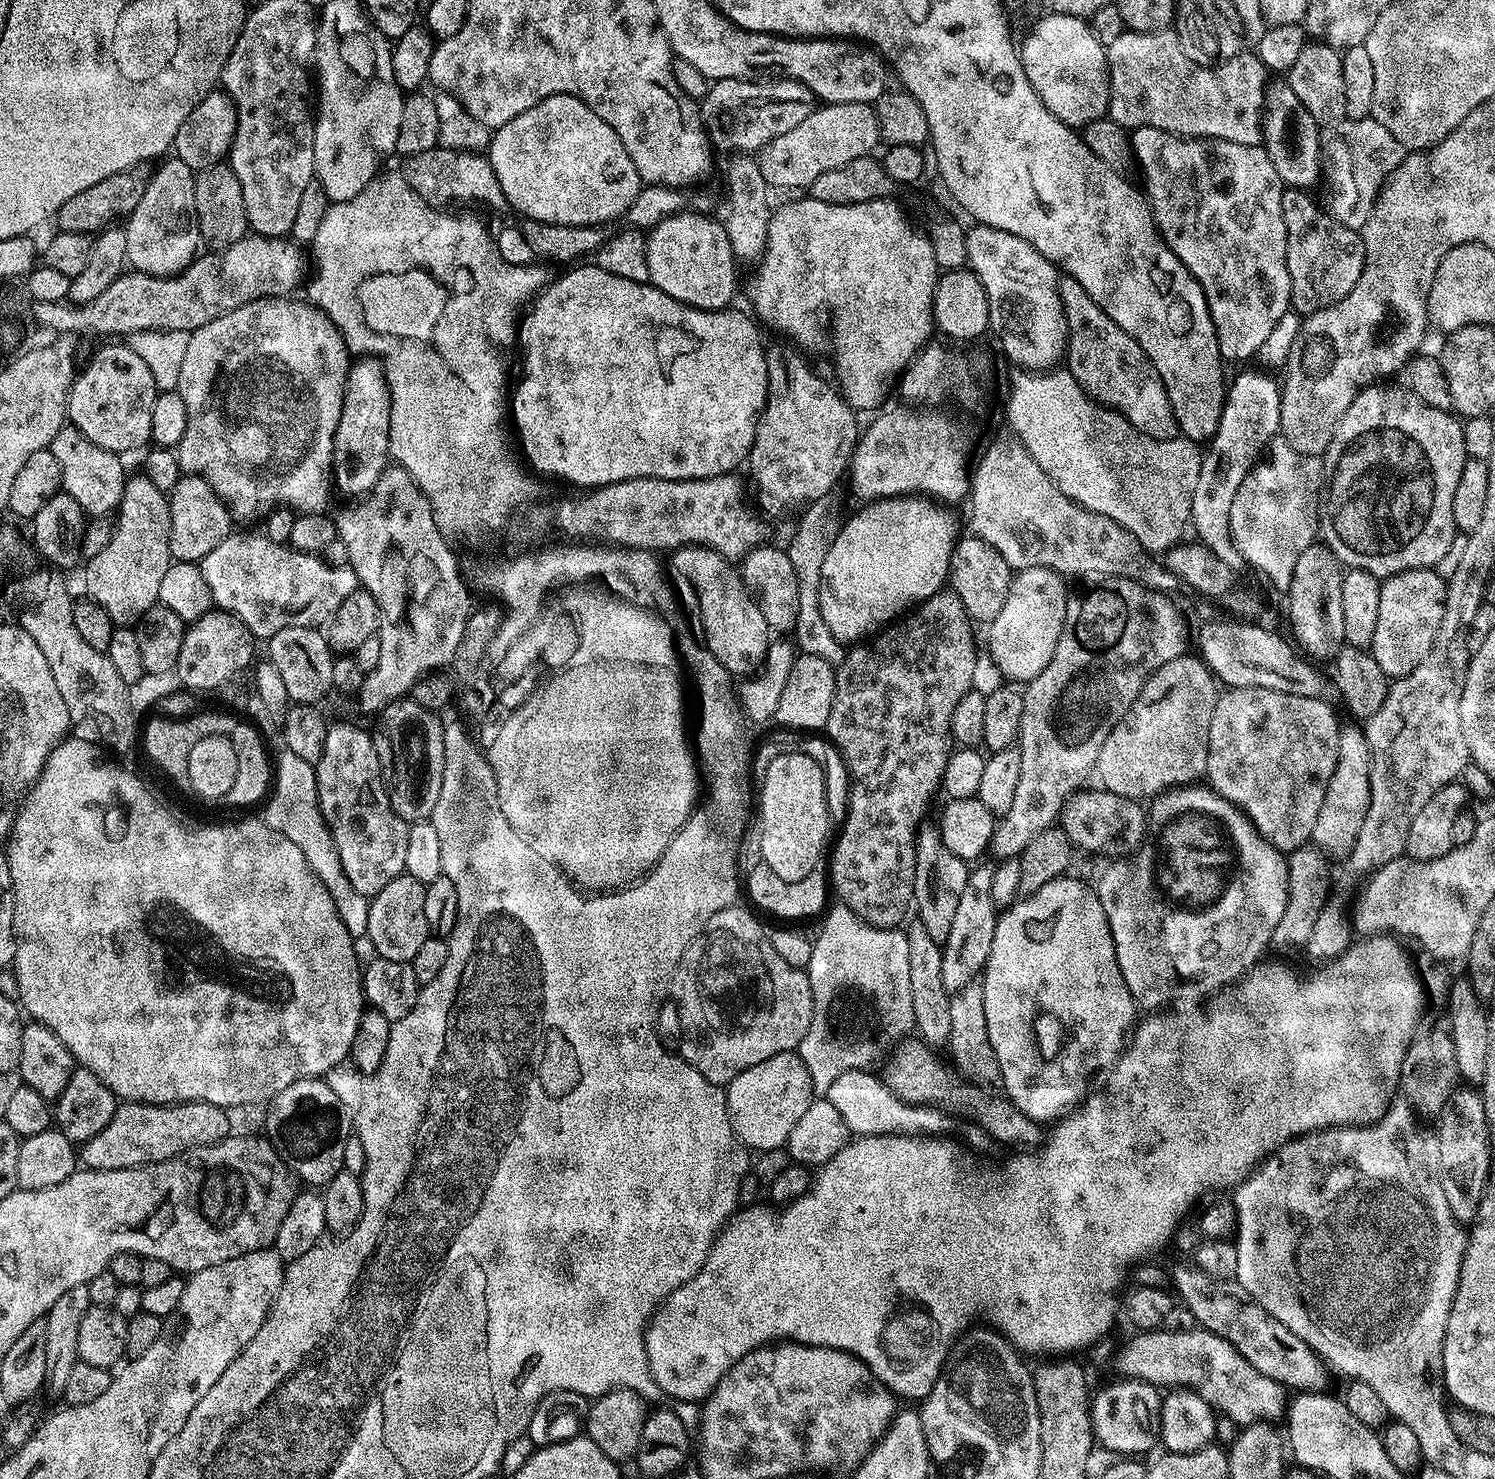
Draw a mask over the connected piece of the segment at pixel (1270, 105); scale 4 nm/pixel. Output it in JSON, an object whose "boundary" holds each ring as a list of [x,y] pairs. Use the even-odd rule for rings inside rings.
{"boundary":[[[1286,82],[1267,85],[1264,94],[1264,115],[1262,117],[1262,147],[1267,152],[1274,170],[1285,185],[1293,188],[1311,189],[1316,175],[1322,172],[1322,132],[1317,121],[1307,114],[1300,114],[1296,120],[1298,105],[1294,90]],[[1292,123],[1296,125],[1292,128]]]}

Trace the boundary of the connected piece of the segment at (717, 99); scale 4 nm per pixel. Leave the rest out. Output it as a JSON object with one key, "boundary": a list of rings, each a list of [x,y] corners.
{"boundary":[[[787,78],[718,80],[709,87],[699,105],[709,141],[717,149],[737,148],[740,154],[756,154],[778,134],[786,134],[811,114],[812,91],[802,82]]]}

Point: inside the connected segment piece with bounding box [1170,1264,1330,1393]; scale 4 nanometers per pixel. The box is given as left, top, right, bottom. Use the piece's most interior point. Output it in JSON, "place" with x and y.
{"place":[1223,1307]}

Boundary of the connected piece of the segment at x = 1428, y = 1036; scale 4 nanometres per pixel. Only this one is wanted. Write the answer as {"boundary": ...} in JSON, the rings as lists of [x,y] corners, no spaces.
{"boundary":[[[1425,1023],[1416,1031],[1416,1037],[1412,1039],[1406,1058],[1402,1062],[1400,1088],[1403,1095],[1412,1105],[1412,1111],[1417,1117],[1436,1115],[1439,1117],[1449,1107],[1452,1093],[1457,1084],[1454,1038],[1451,1027],[1447,1023]]]}

